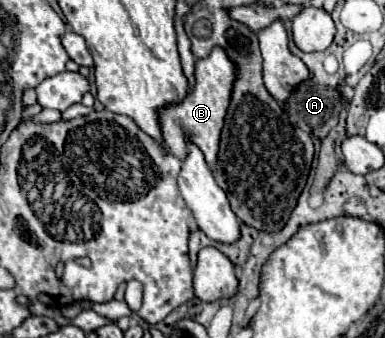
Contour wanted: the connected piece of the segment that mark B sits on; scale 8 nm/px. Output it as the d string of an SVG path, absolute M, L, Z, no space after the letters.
M213 48L213 52L205 60L195 62L195 78L197 78L195 92L189 92L179 106L163 108L161 130L163 130L165 144L169 146L171 154L175 154L179 160L187 158L187 136L189 136L189 140L197 144L199 150L205 154L205 162L209 164L209 168L215 168L217 152L219 152L219 134L223 128L223 118L229 106L229 98L231 98L235 68L221 48Z

